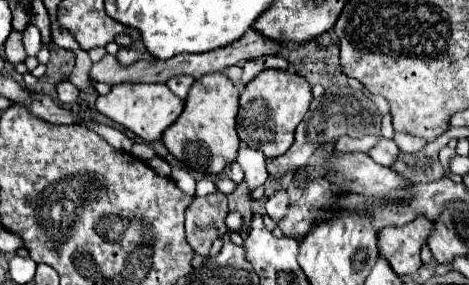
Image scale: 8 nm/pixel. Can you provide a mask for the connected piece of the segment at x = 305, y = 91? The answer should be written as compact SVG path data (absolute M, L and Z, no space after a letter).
M264 70L254 80L250 80L240 94L238 110L238 136L240 140L256 150L262 150L266 158L276 158L284 154L294 140L294 130L308 112L312 100L310 84L288 70Z

